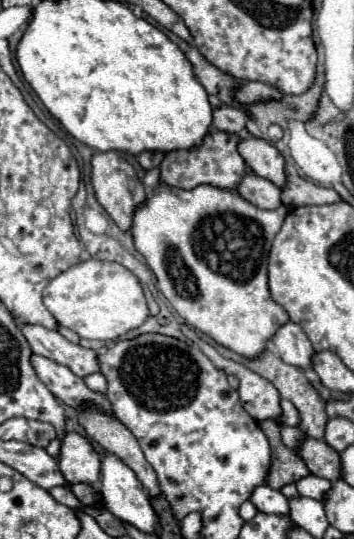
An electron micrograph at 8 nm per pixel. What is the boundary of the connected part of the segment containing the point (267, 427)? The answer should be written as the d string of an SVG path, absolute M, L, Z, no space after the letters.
M270 419L260 421L258 425L262 433L268 437L272 449L270 469L266 473L266 485L270 485L272 489L280 489L286 483L296 483L300 477L308 475L308 469L302 463L302 459L298 459L296 453L292 449L286 449L286 445L282 443L280 427Z

